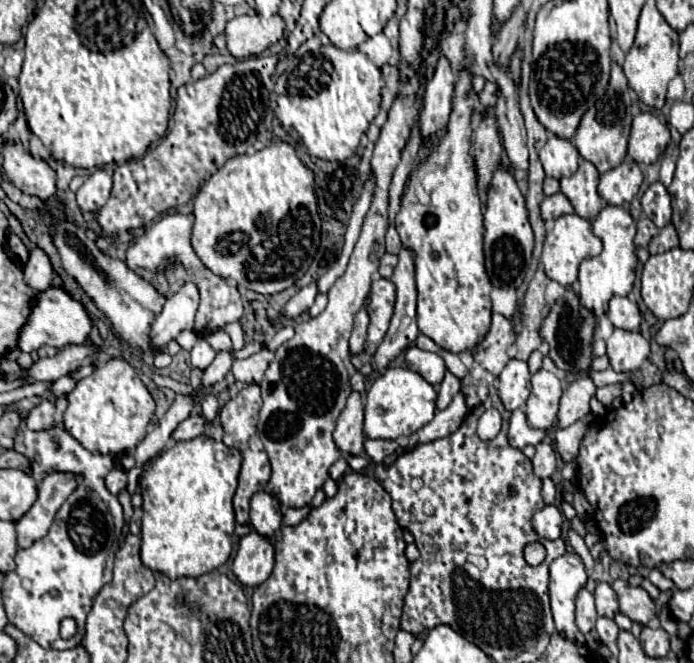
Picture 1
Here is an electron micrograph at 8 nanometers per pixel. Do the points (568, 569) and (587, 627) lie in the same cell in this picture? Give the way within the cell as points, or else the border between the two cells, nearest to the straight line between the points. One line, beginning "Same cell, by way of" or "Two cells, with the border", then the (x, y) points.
Two cells, with the border (585, 638), (584, 634), (582, 634), (581, 631), (579, 631), (579, 628), (576, 624), (575, 601), (577, 593), (583, 587), (587, 587)

